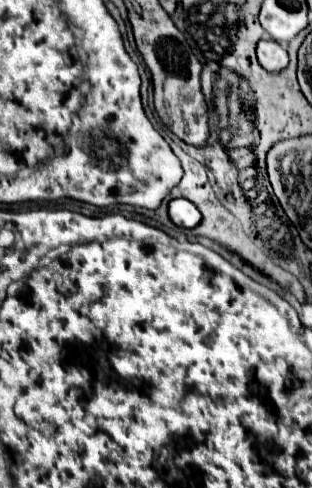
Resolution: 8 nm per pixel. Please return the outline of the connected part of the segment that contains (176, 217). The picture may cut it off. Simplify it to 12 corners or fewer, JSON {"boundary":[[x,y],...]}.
{"boundary":[[170,202],[170,220],[182,228],[200,224],[202,214],[192,202]]}

